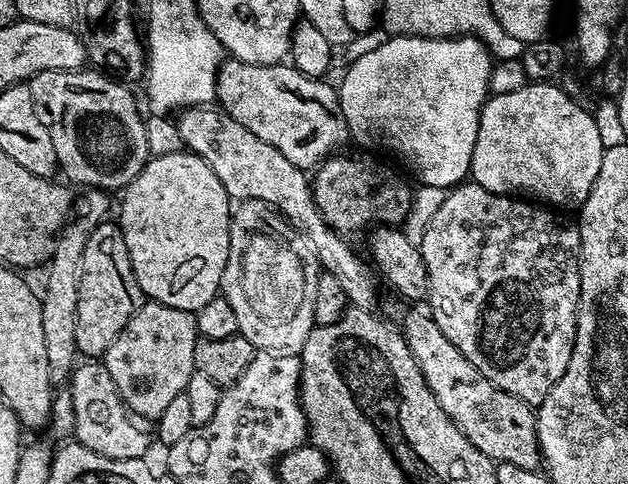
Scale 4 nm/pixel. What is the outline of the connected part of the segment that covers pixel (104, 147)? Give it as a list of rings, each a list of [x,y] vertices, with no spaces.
[[[93,67],[71,71],[43,71],[32,77],[27,84],[31,99],[35,99],[35,115],[39,115],[43,127],[47,127],[47,135],[51,135],[60,172],[65,172],[74,186],[81,185],[77,187],[124,191],[133,182],[135,175],[139,175],[139,171],[143,171],[143,167],[149,162],[145,117],[137,106],[132,91],[128,89],[128,84],[120,85],[96,71],[98,70]]]

